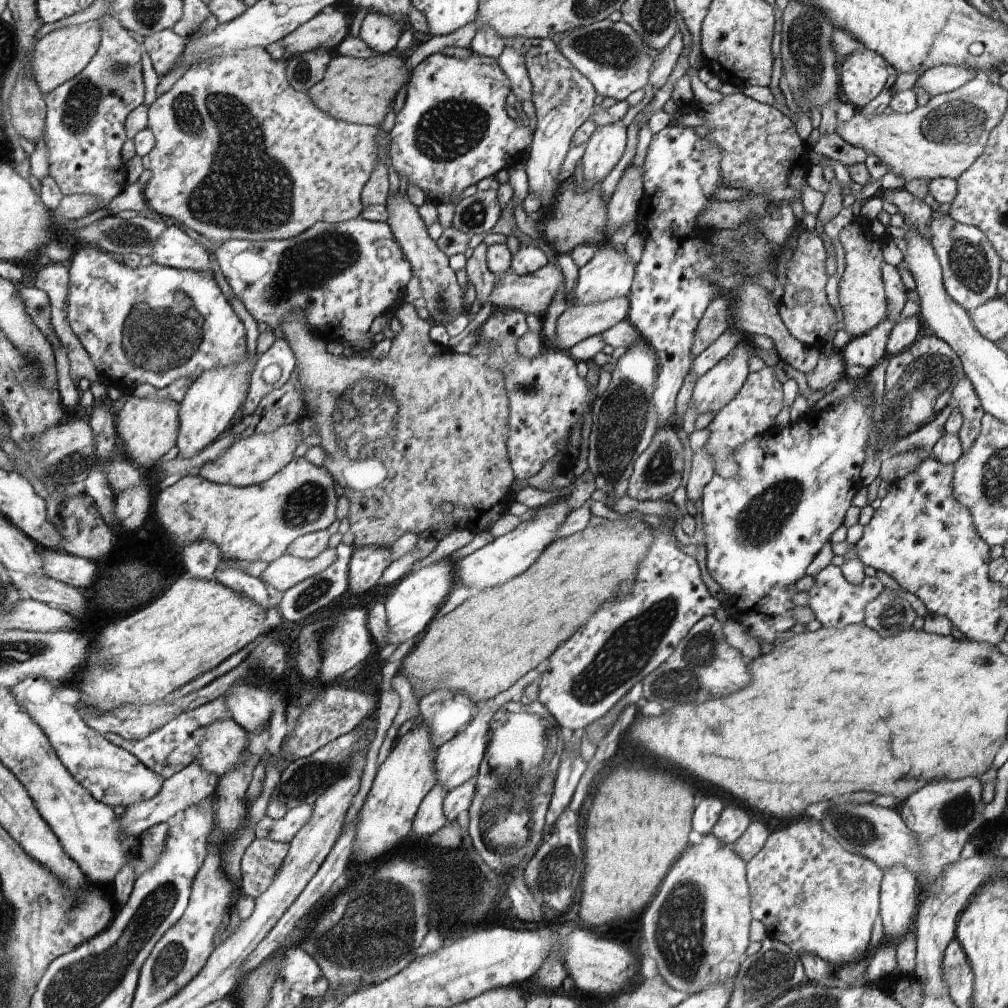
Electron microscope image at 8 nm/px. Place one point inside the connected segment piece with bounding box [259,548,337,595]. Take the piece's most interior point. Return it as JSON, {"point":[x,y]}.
{"point":[286,571]}

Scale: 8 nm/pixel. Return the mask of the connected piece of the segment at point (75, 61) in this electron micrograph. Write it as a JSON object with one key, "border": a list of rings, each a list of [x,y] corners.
{"border":[[[93,20],[52,30],[35,44],[31,56],[31,77],[38,83],[44,96],[87,68],[92,57],[98,54],[102,36],[100,22]]]}

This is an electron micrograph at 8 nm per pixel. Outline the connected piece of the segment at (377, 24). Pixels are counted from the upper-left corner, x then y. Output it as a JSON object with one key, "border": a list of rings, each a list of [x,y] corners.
{"border":[[[368,11],[362,20],[359,36],[376,54],[396,51],[398,36],[390,34],[390,18],[386,13]]]}

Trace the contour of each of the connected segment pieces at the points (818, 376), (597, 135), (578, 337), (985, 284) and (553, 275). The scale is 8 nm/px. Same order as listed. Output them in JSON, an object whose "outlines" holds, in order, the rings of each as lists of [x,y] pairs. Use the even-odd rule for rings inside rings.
{"outlines":[[[[823,349],[820,350],[820,356],[817,360],[814,372],[806,375],[807,384],[810,387],[810,390],[813,390],[814,392],[828,388],[830,384],[835,384],[837,381],[845,378],[846,366],[840,351],[834,349],[834,353],[830,354],[823,352]]],[[[623,120],[596,127],[582,158],[584,177],[604,181],[626,150],[626,130]]],[[[614,297],[603,301],[594,301],[590,304],[578,305],[567,308],[558,318],[557,322],[557,341],[555,348],[566,350],[567,352],[579,342],[591,336],[602,334],[610,330],[615,324],[626,320],[629,315],[629,297]]],[[[946,213],[933,219],[930,232],[932,246],[941,264],[945,289],[954,302],[971,313],[980,305],[1000,296],[996,284],[1003,260],[982,230],[974,225],[959,223]]],[[[557,262],[548,263],[528,275],[517,275],[512,269],[501,275],[491,292],[493,310],[512,309],[540,317],[565,282],[564,273]]]]}

